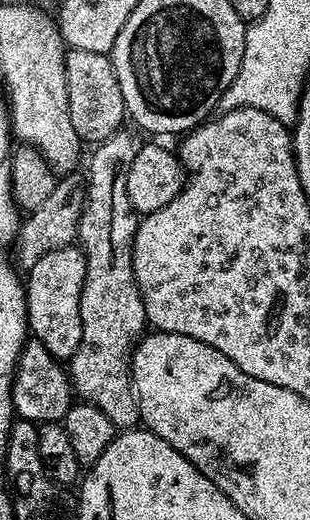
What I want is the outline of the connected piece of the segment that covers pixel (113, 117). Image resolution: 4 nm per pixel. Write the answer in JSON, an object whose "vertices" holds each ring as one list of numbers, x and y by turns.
{"vertices":[[70,48,66,53,66,81,72,126,78,137,87,145,97,146,109,136,115,136,123,127,122,120,125,121,127,115,113,59,104,52]]}

